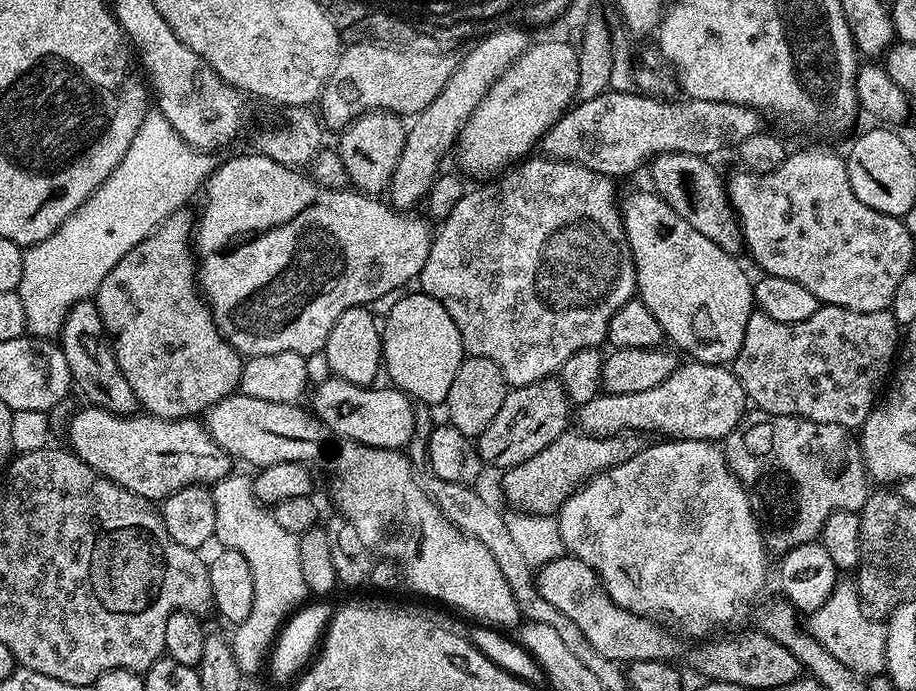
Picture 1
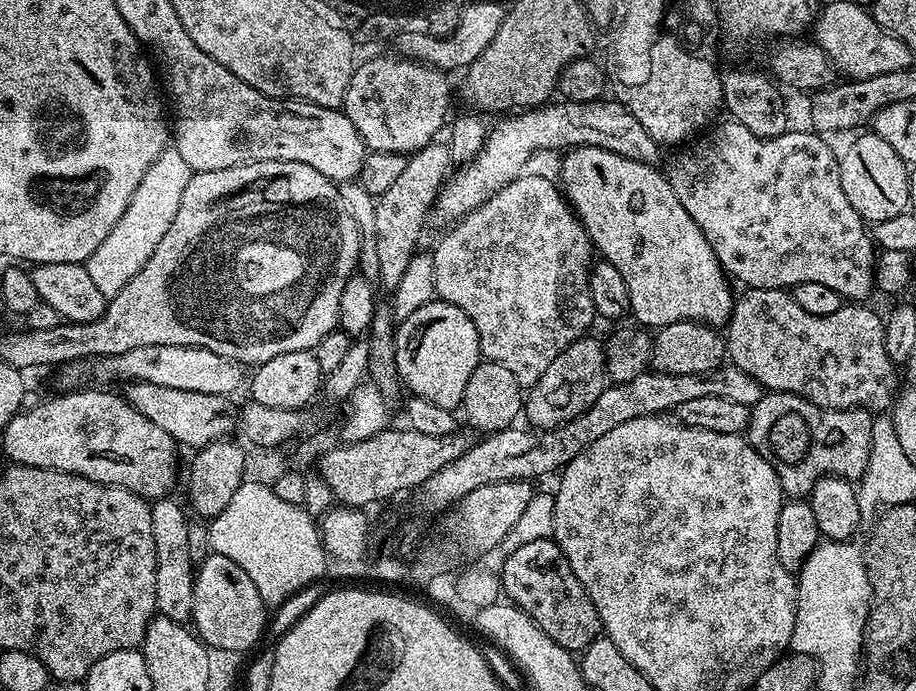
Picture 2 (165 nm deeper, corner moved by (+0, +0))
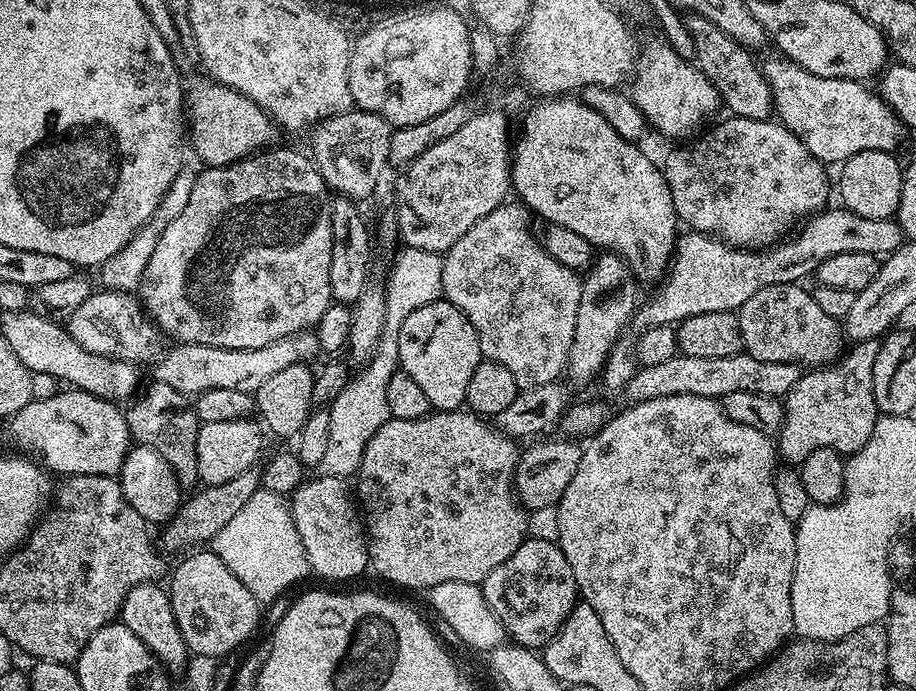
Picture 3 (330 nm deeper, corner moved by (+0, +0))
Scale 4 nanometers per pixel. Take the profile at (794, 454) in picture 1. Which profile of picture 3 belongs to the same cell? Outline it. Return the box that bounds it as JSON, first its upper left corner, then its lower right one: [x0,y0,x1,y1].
[778,340,880,466]

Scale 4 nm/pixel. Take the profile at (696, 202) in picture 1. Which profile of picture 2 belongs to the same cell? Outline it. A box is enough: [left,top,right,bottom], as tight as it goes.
[430,98,660,226]

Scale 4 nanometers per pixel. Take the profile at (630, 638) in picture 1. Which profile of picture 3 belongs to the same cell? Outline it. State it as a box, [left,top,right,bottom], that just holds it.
[482,539,578,649]

